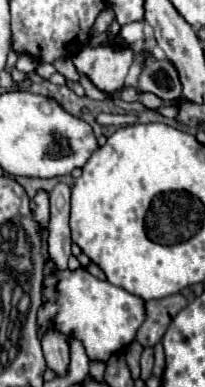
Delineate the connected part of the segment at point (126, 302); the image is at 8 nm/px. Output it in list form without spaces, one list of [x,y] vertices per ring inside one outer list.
[[[37,190],[37,194],[31,198],[33,202],[33,220],[41,228],[41,254],[43,254],[43,274],[55,276],[55,300],[41,302],[41,308],[37,312],[37,326],[39,326],[39,338],[47,332],[47,328],[55,328],[61,332],[67,342],[71,338],[77,338],[83,342],[85,352],[91,362],[107,362],[109,356],[125,352],[125,348],[135,340],[135,334],[139,326],[145,320],[145,300],[139,296],[129,294],[127,290],[113,286],[107,280],[99,280],[93,274],[87,272],[87,268],[79,266],[77,270],[57,270],[49,252],[47,252],[47,224],[49,224],[49,194],[45,190]]]

